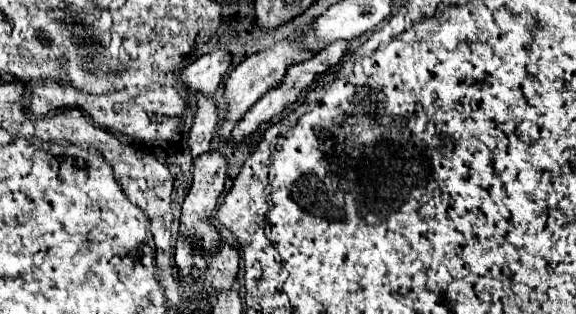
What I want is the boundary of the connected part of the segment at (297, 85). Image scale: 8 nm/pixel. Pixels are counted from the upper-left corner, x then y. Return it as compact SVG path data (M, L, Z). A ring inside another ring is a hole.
M339 39L339 41L333 41L329 47L325 47L323 51L319 51L313 59L303 61L303 63L297 63L297 65L291 65L291 67L287 69L285 77L281 79L281 83L279 83L277 87L269 89L269 91L253 105L253 109L249 109L249 113L245 113L245 117L235 125L235 129L233 129L233 139L235 139L235 141L241 141L241 139L245 139L247 135L251 135L261 123L279 117L291 103L297 101L297 97L301 95L301 91L303 91L305 87L309 87L309 85L315 81L315 77L319 77L319 75L323 75L327 69L335 67L335 65L343 59L343 55L347 53L347 49L349 49L349 41L341 41L341 39Z

